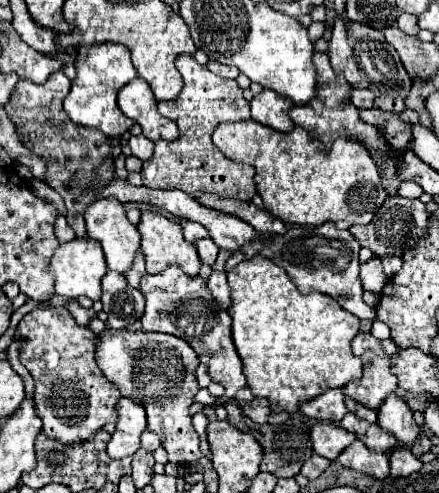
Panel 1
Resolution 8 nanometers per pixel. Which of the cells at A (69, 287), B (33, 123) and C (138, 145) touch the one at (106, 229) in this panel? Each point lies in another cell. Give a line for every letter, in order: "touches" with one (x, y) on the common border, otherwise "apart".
A: touches (102, 249)
B: touches (84, 213)
C: apart

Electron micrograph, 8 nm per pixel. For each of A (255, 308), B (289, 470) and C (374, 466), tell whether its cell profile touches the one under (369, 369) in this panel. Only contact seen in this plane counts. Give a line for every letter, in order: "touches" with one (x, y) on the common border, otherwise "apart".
A: touches (357, 355)
B: apart
C: apart

